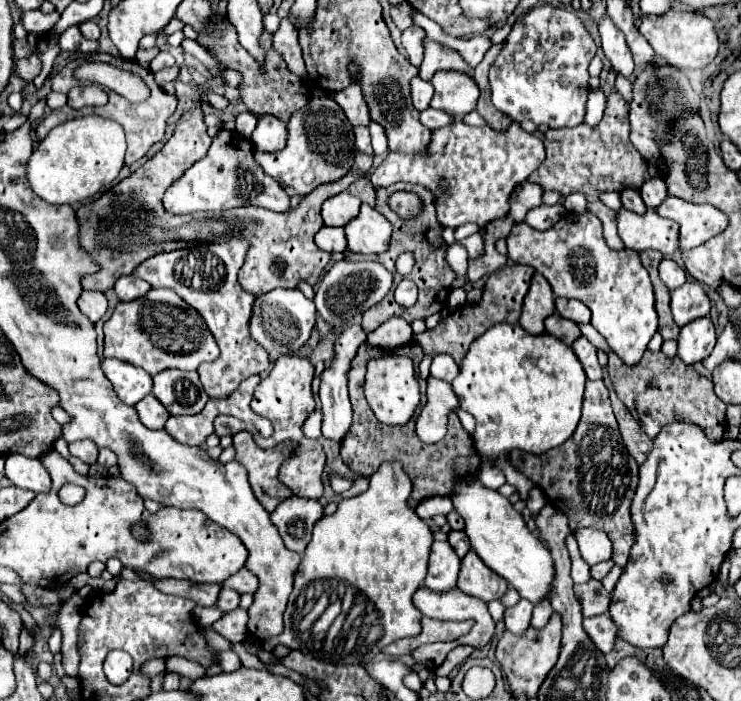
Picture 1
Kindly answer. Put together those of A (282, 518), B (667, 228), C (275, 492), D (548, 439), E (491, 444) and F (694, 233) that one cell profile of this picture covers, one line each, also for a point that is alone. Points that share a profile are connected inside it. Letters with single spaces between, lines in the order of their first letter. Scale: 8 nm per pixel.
A
B
C
D E
F

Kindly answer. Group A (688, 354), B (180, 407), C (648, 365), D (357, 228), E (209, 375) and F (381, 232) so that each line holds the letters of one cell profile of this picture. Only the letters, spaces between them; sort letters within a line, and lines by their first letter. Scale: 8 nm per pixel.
A
B
C
D F
E

